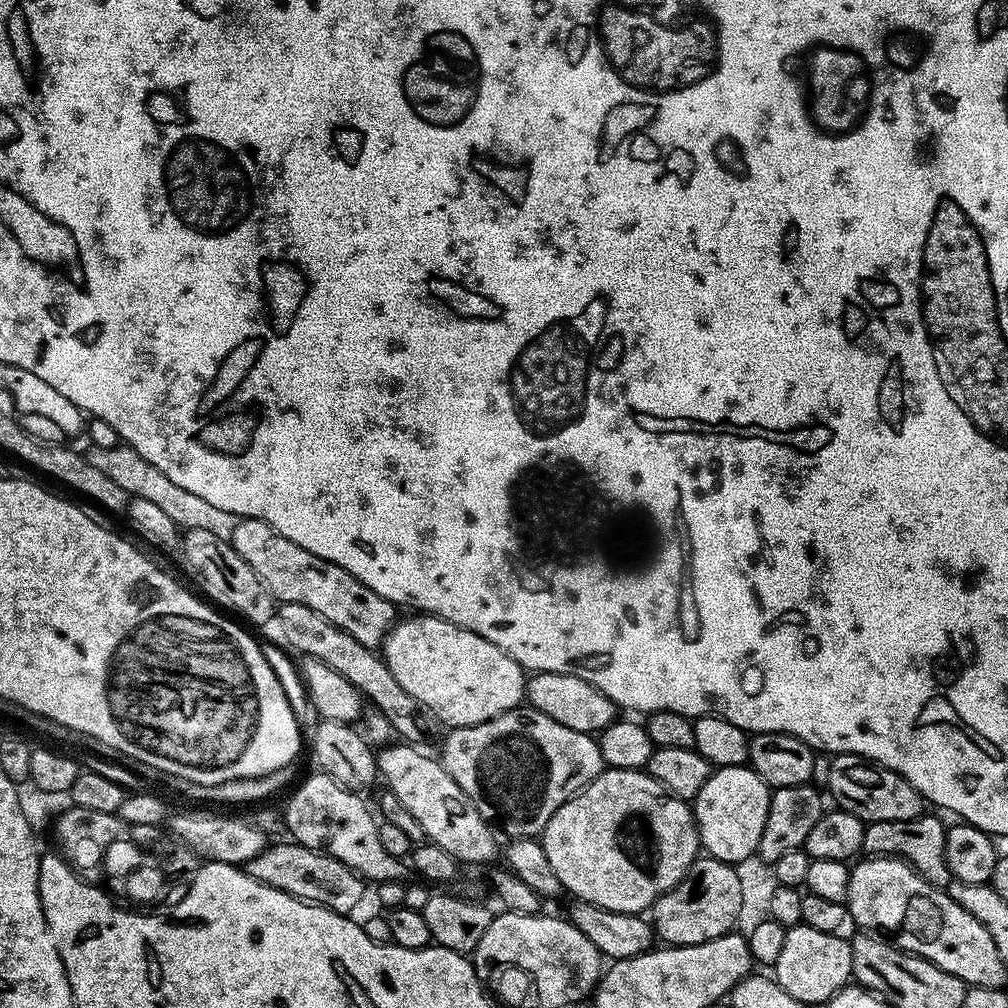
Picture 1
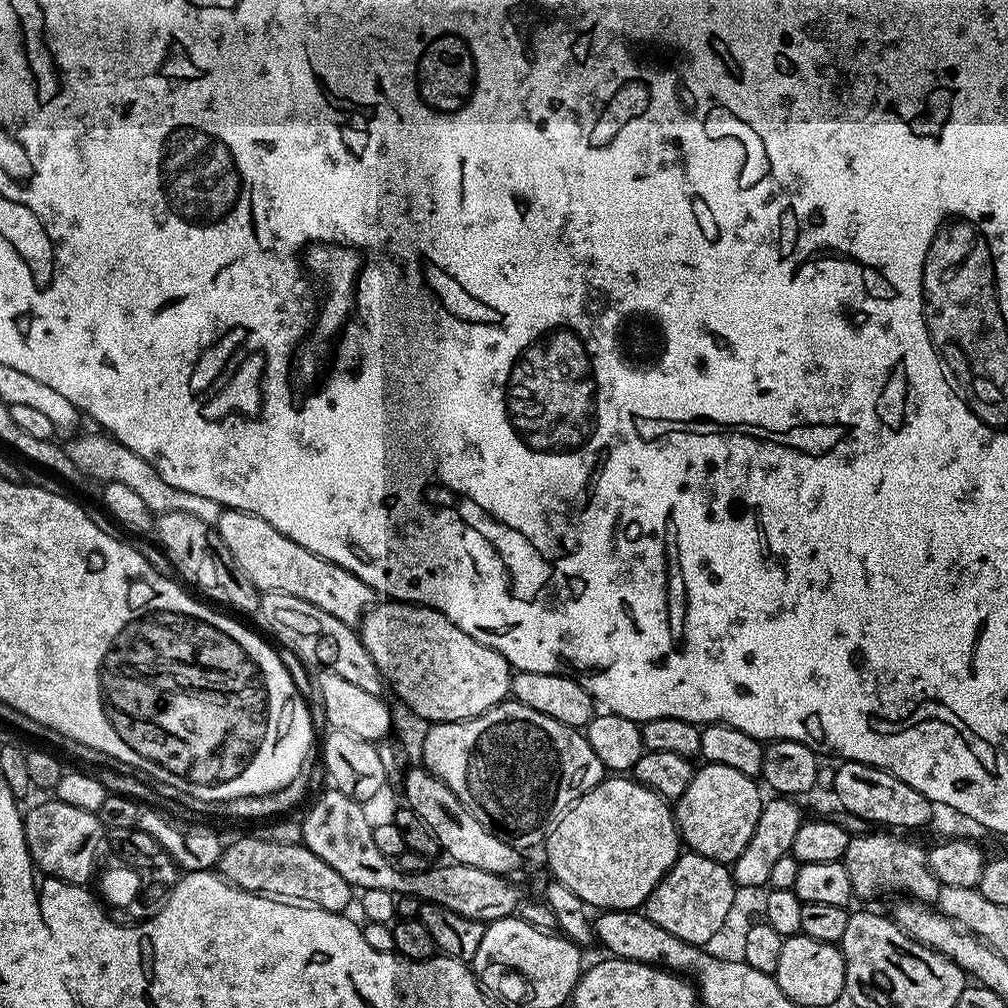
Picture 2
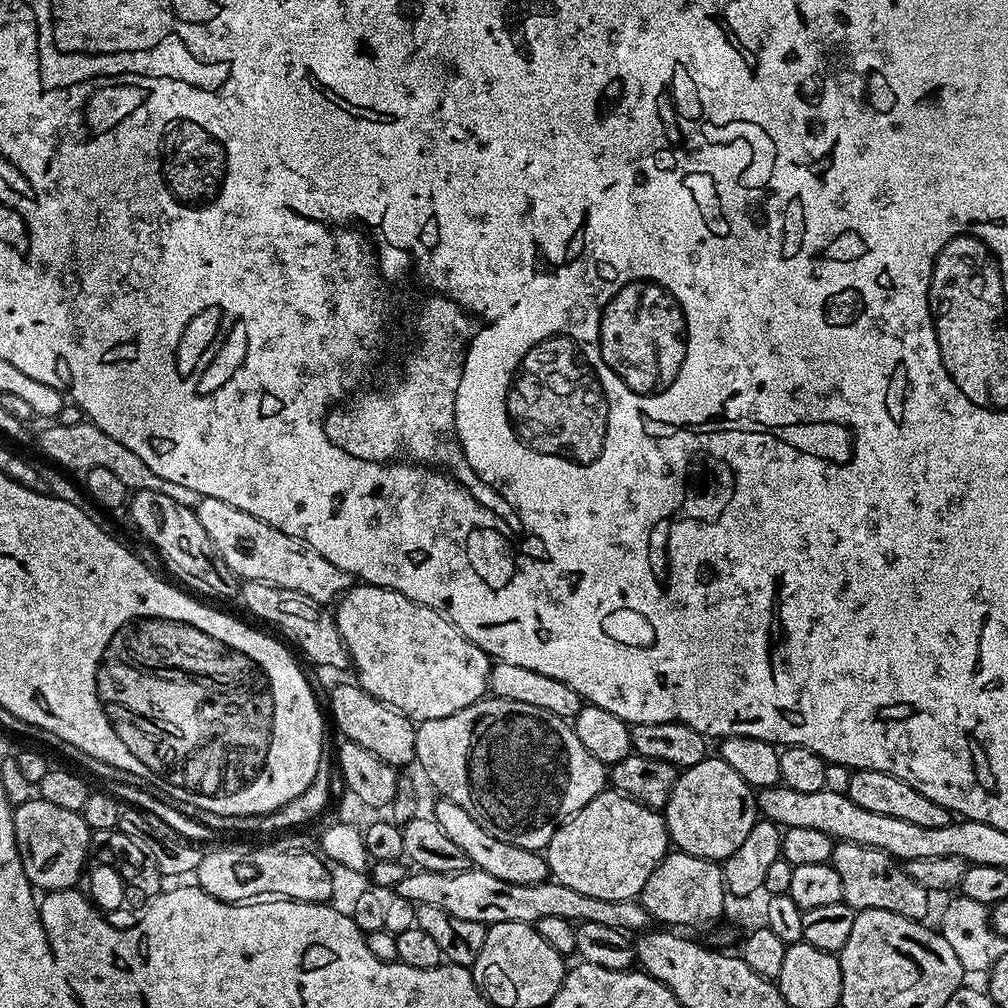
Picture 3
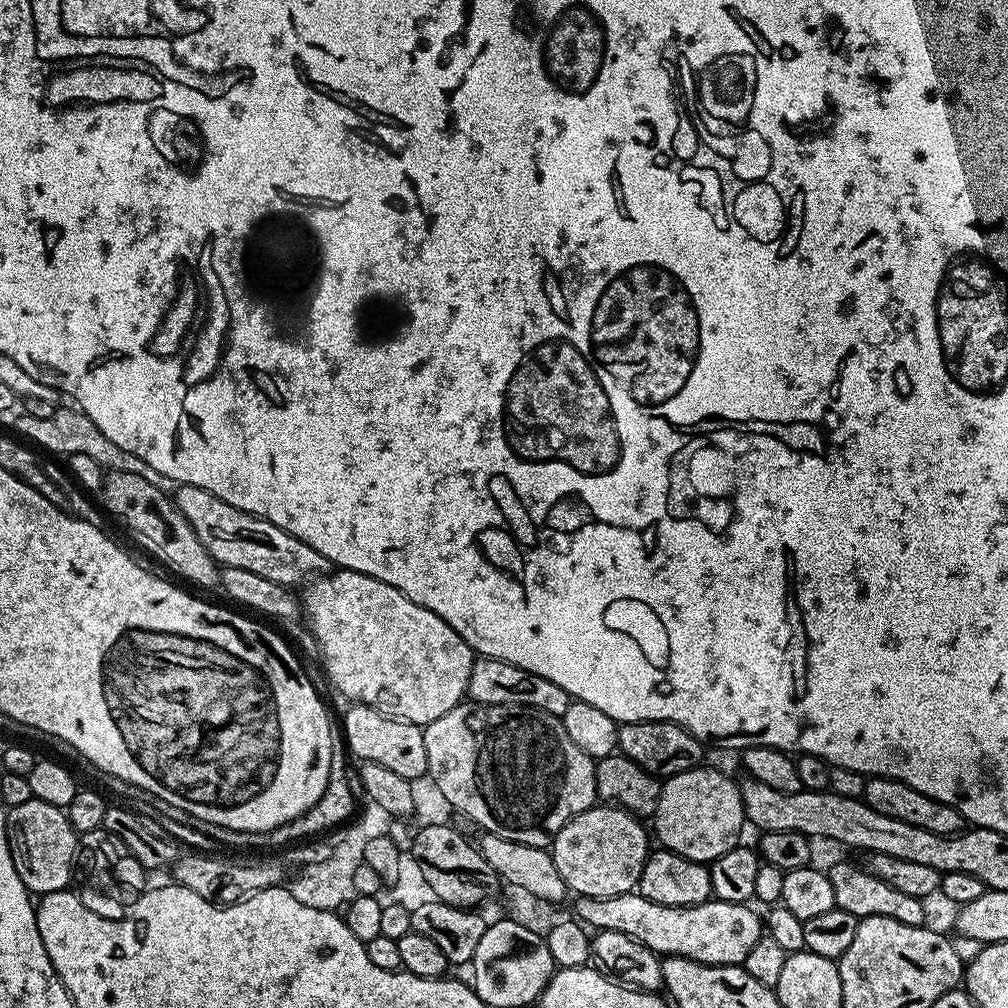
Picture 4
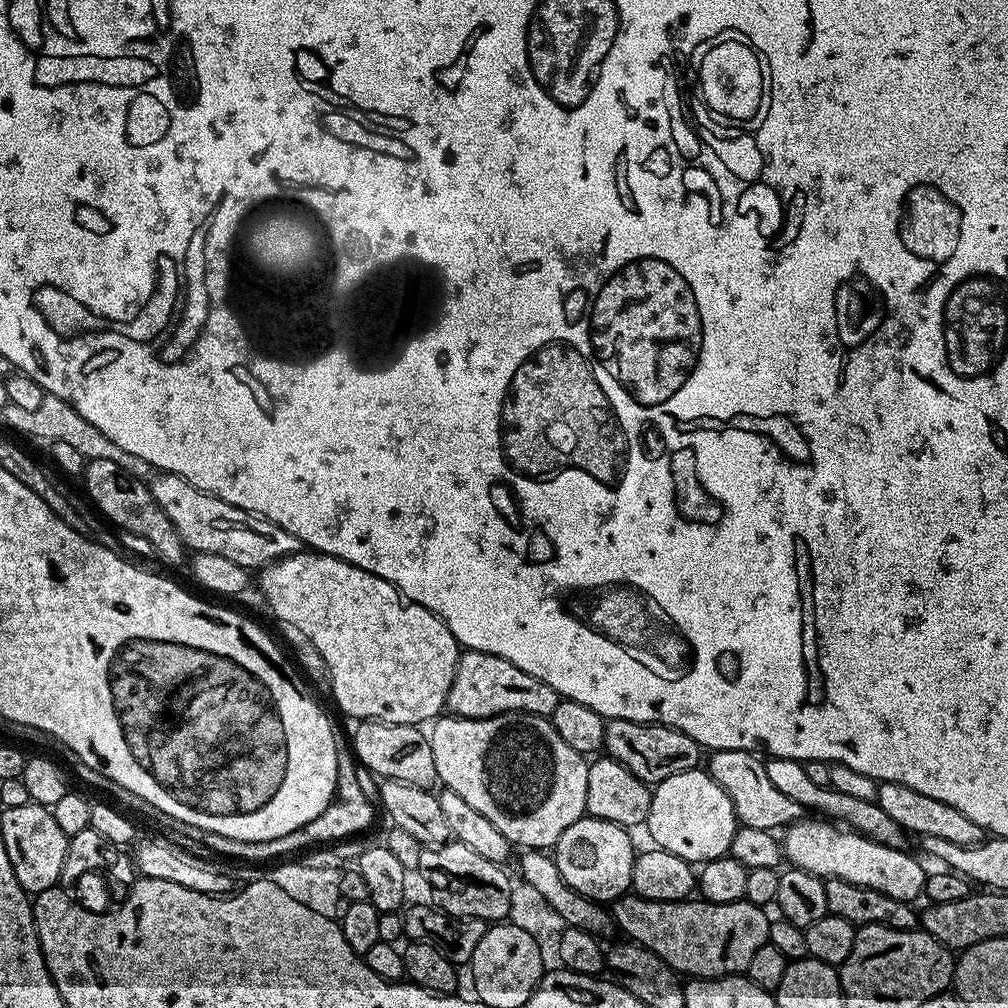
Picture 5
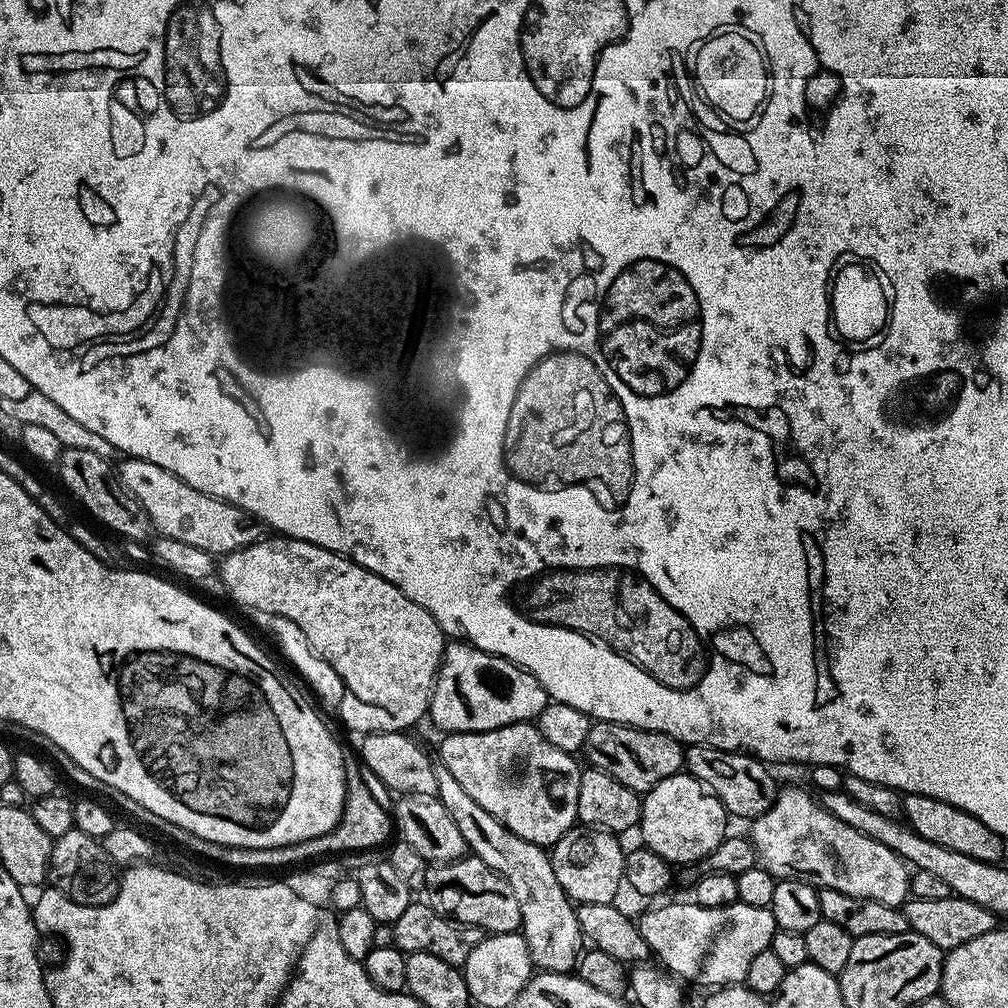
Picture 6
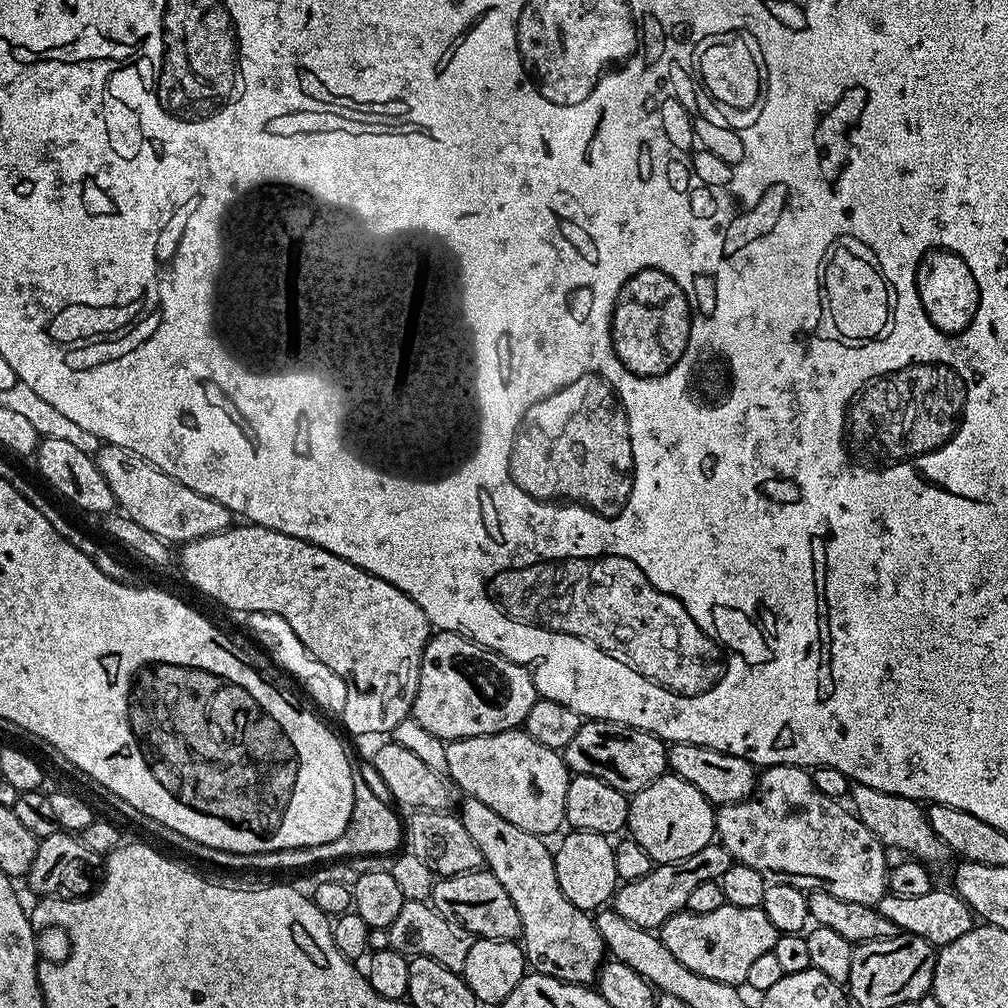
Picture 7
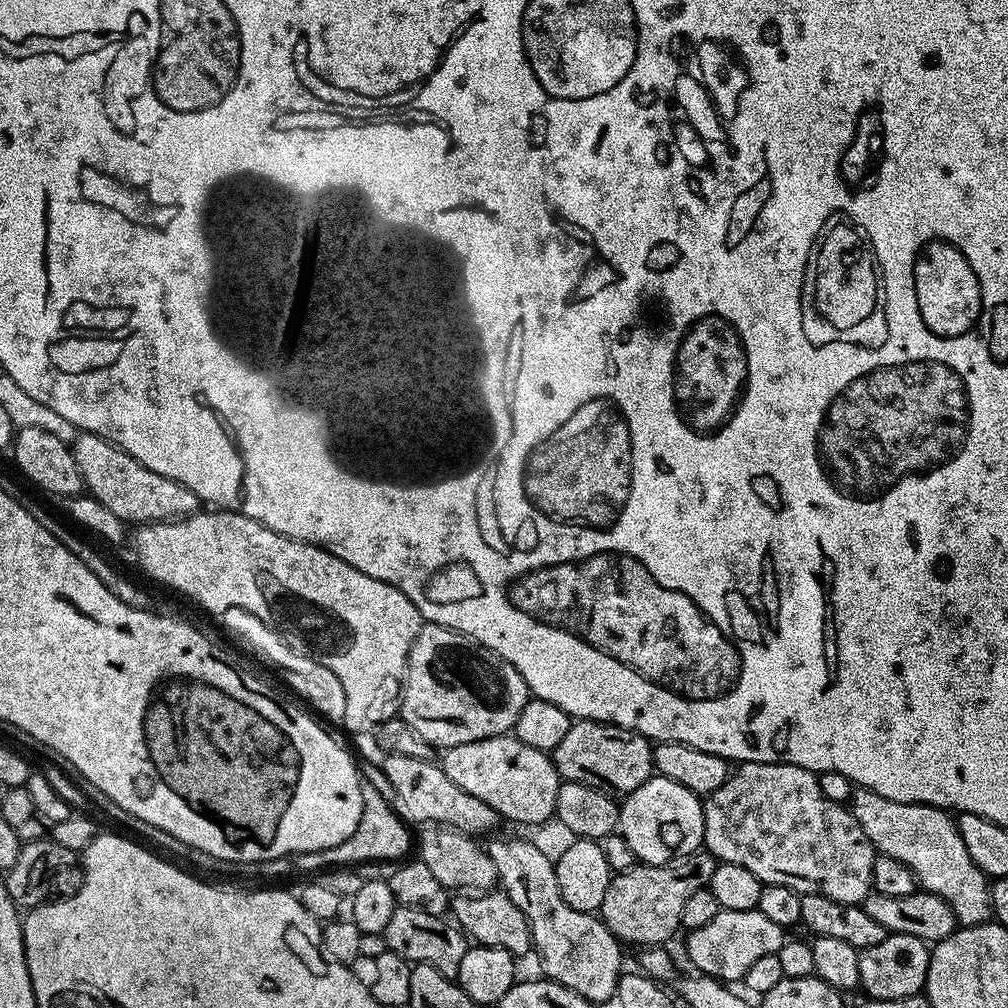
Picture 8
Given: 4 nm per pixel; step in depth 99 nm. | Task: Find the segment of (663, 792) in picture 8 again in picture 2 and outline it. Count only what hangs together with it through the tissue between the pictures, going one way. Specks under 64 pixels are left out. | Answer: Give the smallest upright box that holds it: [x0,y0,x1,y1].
[675,763,761,865]

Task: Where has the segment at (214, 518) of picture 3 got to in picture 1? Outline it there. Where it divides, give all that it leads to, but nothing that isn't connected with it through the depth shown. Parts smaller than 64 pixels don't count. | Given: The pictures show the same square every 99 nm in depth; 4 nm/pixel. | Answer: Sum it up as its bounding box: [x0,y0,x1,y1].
[230,519,397,649]

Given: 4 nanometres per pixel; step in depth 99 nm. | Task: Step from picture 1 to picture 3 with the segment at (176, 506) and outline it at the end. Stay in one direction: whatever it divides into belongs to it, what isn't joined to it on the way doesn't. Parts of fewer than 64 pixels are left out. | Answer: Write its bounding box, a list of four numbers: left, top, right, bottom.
[40,422,201,509]

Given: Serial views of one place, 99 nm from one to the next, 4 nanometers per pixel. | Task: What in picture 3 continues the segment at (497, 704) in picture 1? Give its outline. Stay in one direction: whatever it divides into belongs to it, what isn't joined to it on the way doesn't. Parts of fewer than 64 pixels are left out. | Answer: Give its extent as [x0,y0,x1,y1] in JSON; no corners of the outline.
[334,582,490,722]

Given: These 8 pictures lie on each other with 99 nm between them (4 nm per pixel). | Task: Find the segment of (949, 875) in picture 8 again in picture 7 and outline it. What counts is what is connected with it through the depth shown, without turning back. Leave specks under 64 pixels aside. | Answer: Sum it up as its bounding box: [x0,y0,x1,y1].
[851,783,946,862]

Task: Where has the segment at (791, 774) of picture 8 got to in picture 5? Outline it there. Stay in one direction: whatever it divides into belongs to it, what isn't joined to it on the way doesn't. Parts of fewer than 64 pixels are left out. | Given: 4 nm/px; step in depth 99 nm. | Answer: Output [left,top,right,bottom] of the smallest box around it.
[783,818,928,902]

